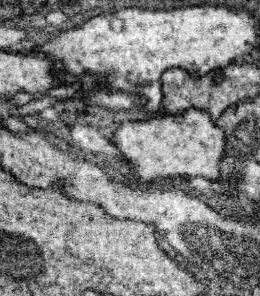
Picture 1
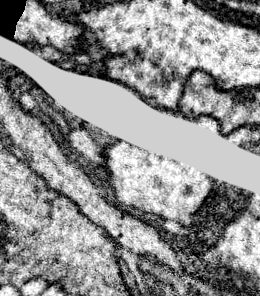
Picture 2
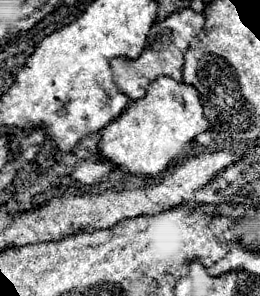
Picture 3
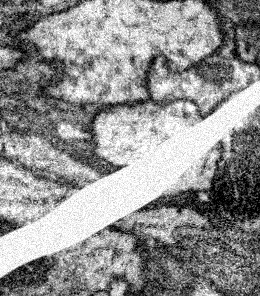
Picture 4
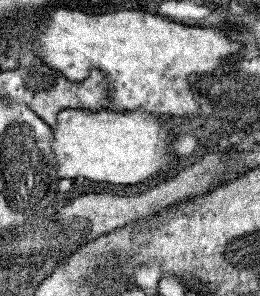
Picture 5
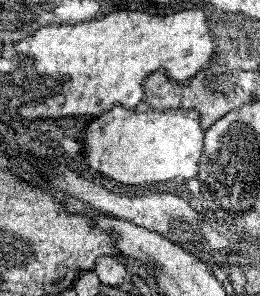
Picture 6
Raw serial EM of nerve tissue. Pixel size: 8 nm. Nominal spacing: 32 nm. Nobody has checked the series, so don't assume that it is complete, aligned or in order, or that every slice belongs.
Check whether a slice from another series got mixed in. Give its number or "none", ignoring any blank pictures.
none

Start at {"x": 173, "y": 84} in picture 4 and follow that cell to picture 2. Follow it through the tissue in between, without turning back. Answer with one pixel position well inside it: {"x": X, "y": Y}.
{"x": 234, "y": 108}

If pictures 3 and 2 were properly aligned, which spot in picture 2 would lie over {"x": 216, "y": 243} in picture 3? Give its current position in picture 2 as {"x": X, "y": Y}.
{"x": 94, "y": 283}

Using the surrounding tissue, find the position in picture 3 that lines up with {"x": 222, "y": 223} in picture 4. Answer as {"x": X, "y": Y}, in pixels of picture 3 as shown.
{"x": 237, "y": 149}

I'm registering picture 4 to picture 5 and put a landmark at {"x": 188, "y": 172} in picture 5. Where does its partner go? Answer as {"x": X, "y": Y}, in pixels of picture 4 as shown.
{"x": 60, "y": 156}

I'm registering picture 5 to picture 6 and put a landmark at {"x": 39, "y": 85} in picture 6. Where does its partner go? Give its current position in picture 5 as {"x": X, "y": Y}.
{"x": 220, "y": 85}

